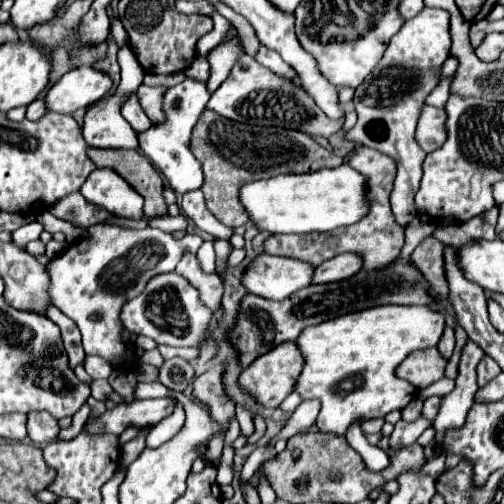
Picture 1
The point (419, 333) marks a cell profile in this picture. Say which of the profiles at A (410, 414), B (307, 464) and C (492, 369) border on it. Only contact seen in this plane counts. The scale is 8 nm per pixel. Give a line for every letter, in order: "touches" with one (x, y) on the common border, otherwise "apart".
A: touches (408, 403)
B: touches (329, 432)
C: apart

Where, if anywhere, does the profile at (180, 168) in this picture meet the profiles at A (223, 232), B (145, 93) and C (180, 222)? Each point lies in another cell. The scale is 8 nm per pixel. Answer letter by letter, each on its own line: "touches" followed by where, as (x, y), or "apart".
A: touches (189, 191)
B: touches (161, 109)
C: apart

